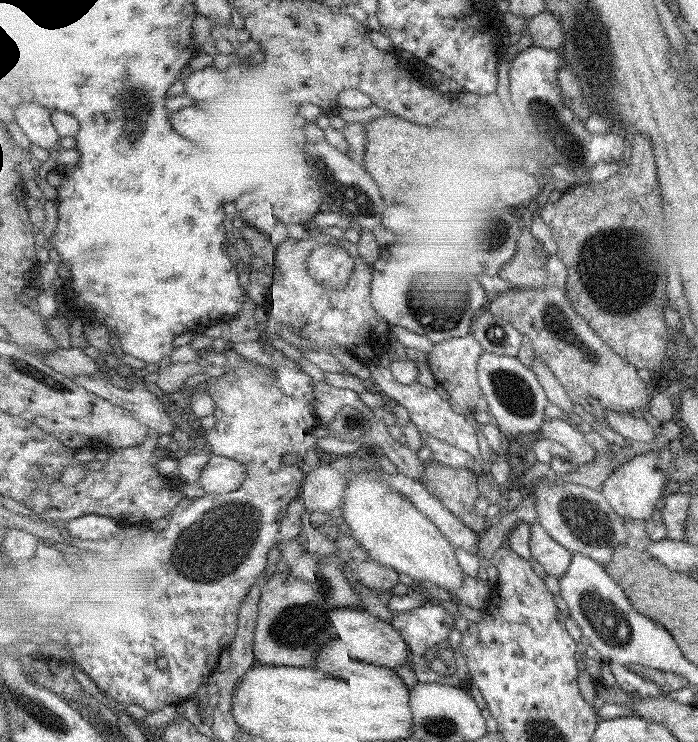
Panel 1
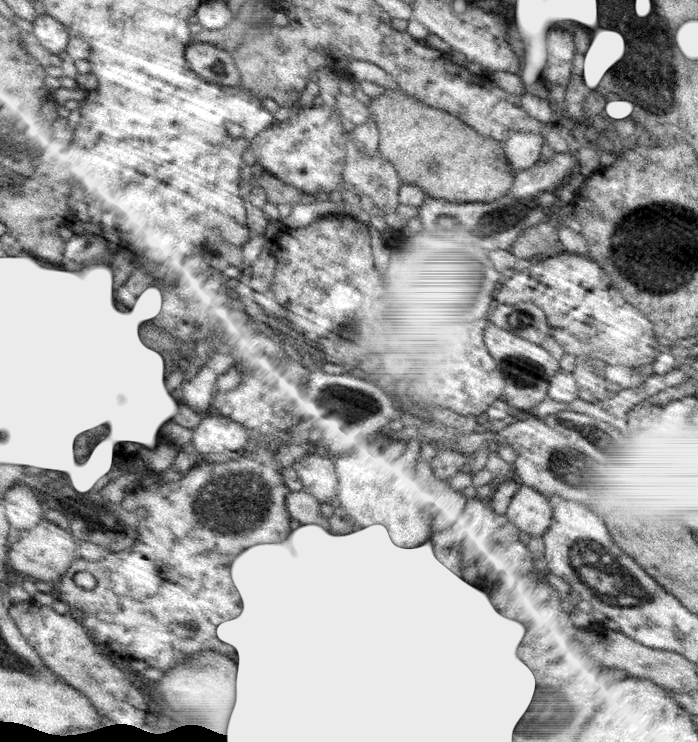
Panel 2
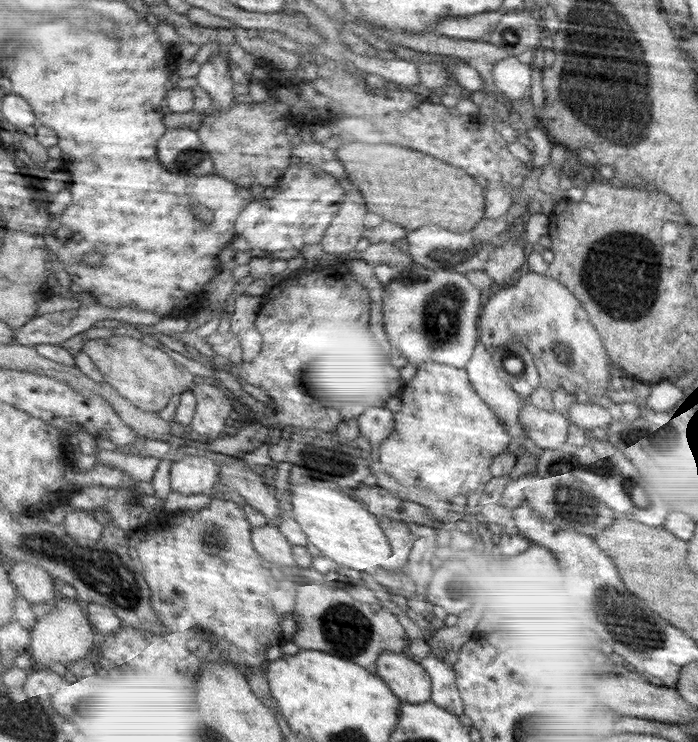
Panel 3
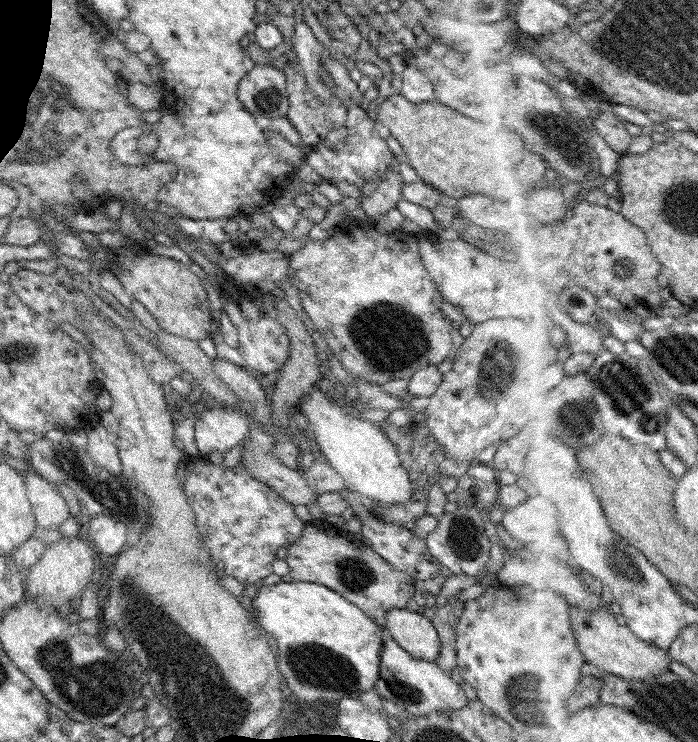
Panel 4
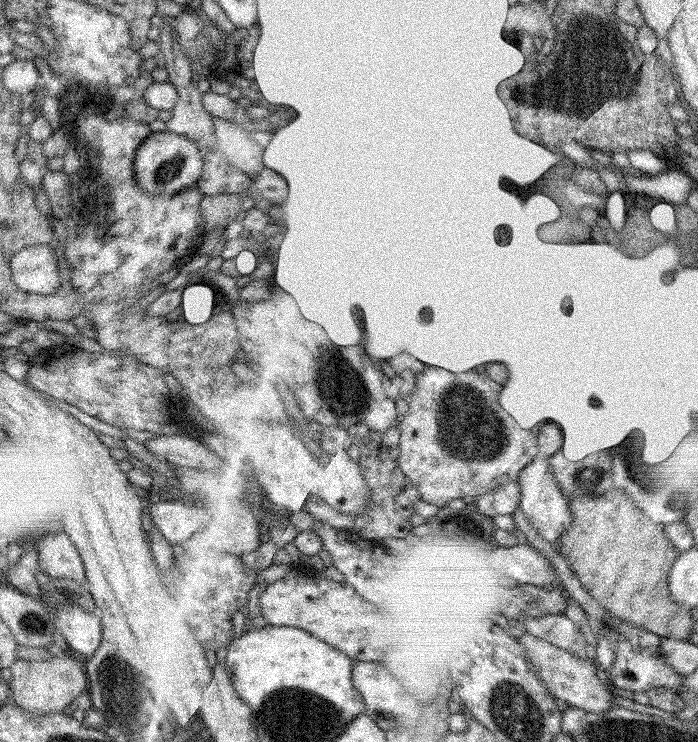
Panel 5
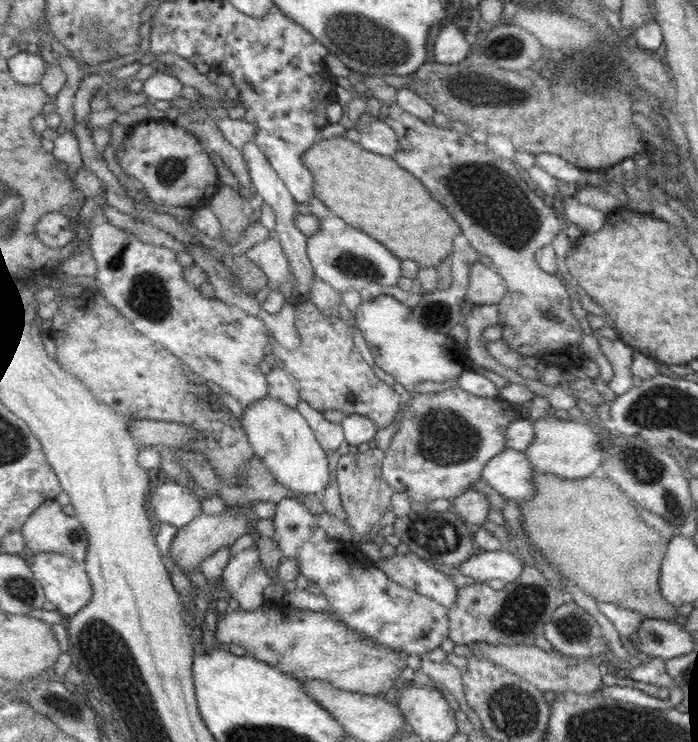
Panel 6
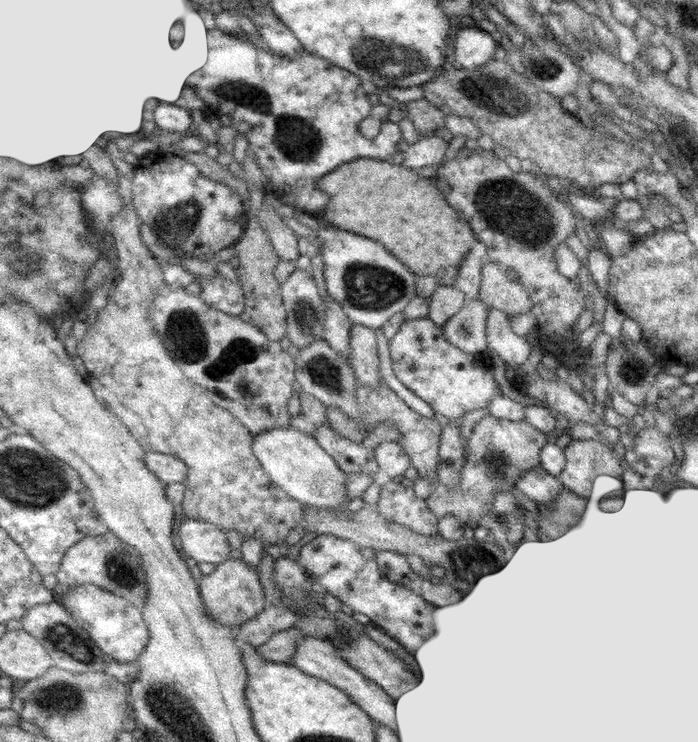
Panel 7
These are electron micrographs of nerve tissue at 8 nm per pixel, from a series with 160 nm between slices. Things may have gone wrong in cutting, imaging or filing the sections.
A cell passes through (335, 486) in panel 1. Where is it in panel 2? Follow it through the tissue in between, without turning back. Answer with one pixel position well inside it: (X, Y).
(317, 472)

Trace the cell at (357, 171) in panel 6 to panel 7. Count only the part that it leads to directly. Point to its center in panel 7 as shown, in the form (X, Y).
(392, 203)

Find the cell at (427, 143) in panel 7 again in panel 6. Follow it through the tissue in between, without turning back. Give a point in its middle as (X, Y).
(378, 138)

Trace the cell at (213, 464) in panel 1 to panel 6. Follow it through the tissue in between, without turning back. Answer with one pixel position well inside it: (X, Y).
(178, 506)

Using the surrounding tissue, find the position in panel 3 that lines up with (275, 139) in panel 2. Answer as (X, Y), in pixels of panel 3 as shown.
(257, 212)

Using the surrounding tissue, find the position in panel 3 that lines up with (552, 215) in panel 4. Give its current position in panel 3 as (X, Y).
(498, 271)

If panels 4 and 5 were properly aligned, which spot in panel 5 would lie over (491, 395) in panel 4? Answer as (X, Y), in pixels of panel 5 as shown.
(467, 435)

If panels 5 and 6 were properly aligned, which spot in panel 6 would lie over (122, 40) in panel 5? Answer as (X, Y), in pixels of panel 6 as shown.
(128, 35)

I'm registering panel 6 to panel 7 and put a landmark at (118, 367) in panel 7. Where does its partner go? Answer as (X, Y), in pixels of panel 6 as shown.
(83, 329)

